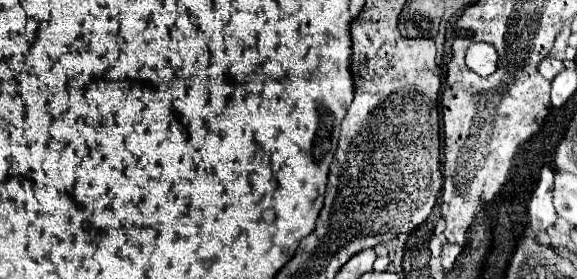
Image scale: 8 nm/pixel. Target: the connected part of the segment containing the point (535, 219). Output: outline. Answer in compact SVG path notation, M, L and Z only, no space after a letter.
M543 167L541 177L539 177L539 181L531 193L531 201L529 201L529 215L531 215L531 231L533 233L543 233L549 227L553 227L557 221L551 191L553 191L553 171L549 167Z

